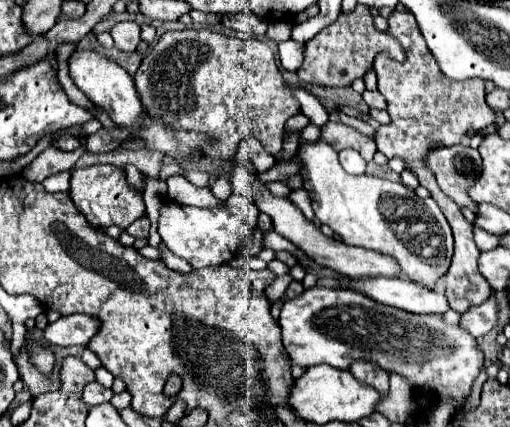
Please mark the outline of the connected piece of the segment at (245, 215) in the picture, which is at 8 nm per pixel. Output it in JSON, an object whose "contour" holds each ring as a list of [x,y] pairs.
{"contour":[[[235,194],[225,202],[225,208],[193,208],[193,206],[181,206],[175,202],[165,202],[161,206],[161,218],[159,218],[159,234],[161,240],[167,244],[167,248],[179,256],[185,258],[193,268],[205,268],[205,266],[219,266],[227,264],[237,256],[241,238],[251,232],[251,228],[257,224],[259,210],[253,204],[251,198]]]}

